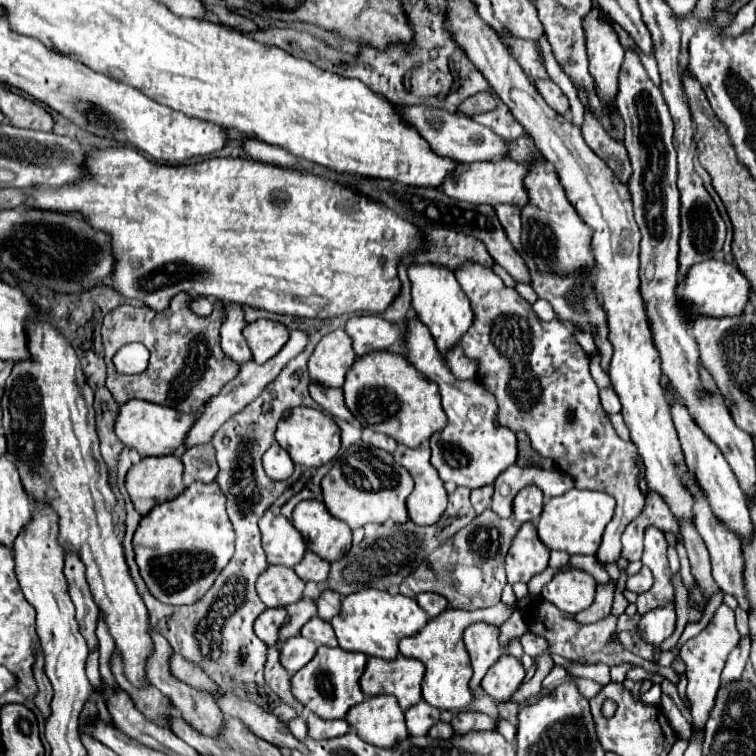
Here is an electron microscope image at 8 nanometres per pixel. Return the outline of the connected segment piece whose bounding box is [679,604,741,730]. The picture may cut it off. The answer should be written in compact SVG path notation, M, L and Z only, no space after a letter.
M721 604L715 612L715 616L711 618L711 622L707 624L707 628L691 638L679 652L679 656L683 658L683 662L687 664L687 678L689 678L689 686L687 686L687 696L689 696L689 702L691 702L691 714L693 714L693 730L701 728L705 722L707 722L707 716L709 716L709 710L713 706L713 698L715 698L715 692L721 684L721 670L725 666L725 660L729 656L729 652L737 646L739 642L739 632L735 628L735 616L733 616L733 610L727 608L725 604Z

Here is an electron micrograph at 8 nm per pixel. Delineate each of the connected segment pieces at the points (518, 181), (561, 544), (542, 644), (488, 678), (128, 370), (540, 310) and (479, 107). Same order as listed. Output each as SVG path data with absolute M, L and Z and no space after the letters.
M509 158L495 160L495 162L473 162L463 172L459 168L455 174L451 174L443 182L441 190L455 200L463 200L463 202L471 202L471 204L489 204L489 206L511 204L511 206L523 208L527 204L527 190L523 184L523 178L527 172L529 172L527 164L519 164Z
M573 488L567 494L549 498L545 502L541 520L537 524L537 532L541 542L549 550L563 550L569 554L595 554L601 544L603 530L613 518L613 510L615 510L615 500L609 494Z
M525 632L525 634L523 634L523 636L519 636L517 640L521 642L523 652L525 652L525 654L529 654L531 658L539 656L539 652L541 652L541 650L547 650L547 642L545 642L545 638L539 638L539 636L531 634L531 632Z
M503 654L485 674L481 686L497 702L509 702L513 692L523 684L525 670L519 660L509 654Z
M141 343L126 344L113 357L116 370L121 374L139 374L147 369L150 352Z
M537 300L537 302L533 304L533 310L535 310L535 314L537 314L541 320L557 320L557 314L553 312L553 308L551 308L551 304L549 304L547 300Z
M481 92L481 94L467 98L467 102L463 102L457 108L457 112L465 114L465 116L475 116L475 114L481 114L481 112L491 112L495 106L497 106L497 98L489 92Z

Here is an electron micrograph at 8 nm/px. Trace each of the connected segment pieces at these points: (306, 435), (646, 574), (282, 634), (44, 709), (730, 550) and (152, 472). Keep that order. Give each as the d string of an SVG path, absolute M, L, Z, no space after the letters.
M293 408L277 426L275 438L281 448L285 448L295 464L309 466L309 468L319 468L335 458L335 454L341 448L341 436L339 436L339 426L333 422L331 416L323 414L321 410L313 408Z
M643 566L635 576L627 578L625 588L631 590L631 592L635 592L635 594L641 594L641 592L647 592L651 588L651 582L653 582L651 570L647 570L647 566Z
M301 598L299 602L287 606L285 610L287 610L287 622L279 630L279 642L277 642L277 646L281 646L287 638L299 634L299 630L303 628L303 624L315 614L315 600Z
M37 652L37 662L33 666L33 672L35 672L35 680L39 688L35 698L33 699L37 708L41 711L45 719L51 713L50 703L53 698L53 688L44 673L44 658L41 656L41 652Z
M691 474L685 476L685 484L687 484L687 488L693 492L693 496L695 496L695 526L697 526L697 530L699 530L699 534L701 534L701 538L705 540L705 546L707 546L707 550L709 550L711 568L713 568L713 578L715 578L715 582L717 582L717 586L721 588L723 594L735 596L737 602L739 602L739 608L743 608L745 612L749 612L751 606L749 606L749 600L747 600L745 580L743 580L745 558L743 558L743 550L741 550L741 546L739 546L741 542L739 542L733 534L729 534L723 526L719 526L719 522L717 522L717 518L713 516L713 512L711 512L707 500L703 498L701 488L697 486L697 482L695 482L695 478L693 478Z
M177 456L143 458L125 476L125 488L135 510L145 516L153 506L177 498L183 490L183 464Z

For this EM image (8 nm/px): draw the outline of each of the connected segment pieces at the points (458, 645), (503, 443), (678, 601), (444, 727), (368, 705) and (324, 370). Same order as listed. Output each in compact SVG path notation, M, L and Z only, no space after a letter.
M499 602L495 606L467 611L455 610L455 608L447 608L443 614L431 618L427 622L427 626L423 630L419 630L415 636L403 638L399 642L399 652L407 658L417 658L425 664L427 672L425 678L421 682L423 688L423 700L439 710L451 710L451 712L459 712L465 710L469 706L469 702L473 700L471 696L471 688L469 688L469 680L471 680L471 662L469 662L469 654L465 652L465 644L463 644L463 630L473 624L473 622L489 622L498 628L519 608L519 604L503 604Z
M411 320L409 334L405 338L409 346L409 360L427 378L437 382L443 410L447 414L447 426L439 434L431 436L431 464L439 472L443 482L453 482L465 488L481 488L491 484L505 468L515 464L517 458L517 438L515 434L497 422L497 402L495 398L477 382L459 382L449 372L443 356L437 352L431 334L419 320Z
M679 572L672 576L672 584L675 592L675 609L677 614L677 622L675 634L671 638L667 638L667 642L661 644L661 650L669 650L677 644L679 636L684 631L685 626L690 622L697 622L701 619L702 613L692 608L688 601L688 592L682 582Z
M437 722L431 730L429 730L429 736L431 738L443 738L443 740L447 740L447 738L451 738L455 732L453 732L453 728L447 724L447 722Z
M371 696L347 712L347 722L363 738L379 748L391 748L409 738L405 716L395 698Z
M335 330L321 338L309 358L309 376L325 388L341 388L345 374L351 370L357 354L351 348L351 338L345 330Z

